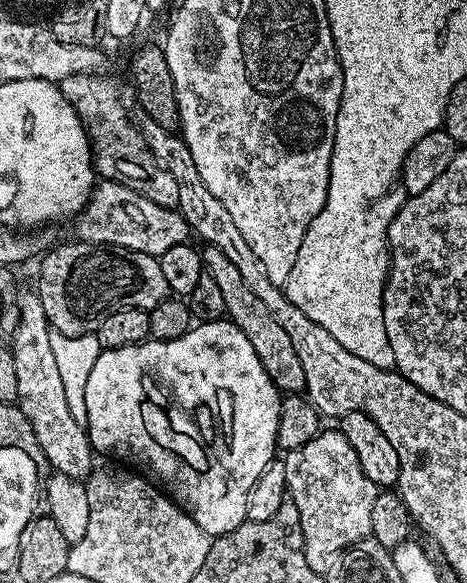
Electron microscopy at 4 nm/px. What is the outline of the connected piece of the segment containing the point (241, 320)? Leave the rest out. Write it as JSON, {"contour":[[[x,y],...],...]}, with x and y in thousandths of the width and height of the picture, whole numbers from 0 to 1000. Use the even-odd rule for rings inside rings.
{"contour":[[[443,419],[433,429],[433,448],[441,468],[463,482],[471,492],[471,503],[478,504],[482,523],[482,542],[497,554],[514,563],[516,569],[531,580],[540,590],[540,599],[557,612],[559,626],[574,640],[578,652],[600,671],[619,676],[640,676],[655,666],[651,633],[645,631],[642,612],[627,597],[625,583],[617,571],[602,563],[591,544],[582,542],[582,533],[574,530],[565,516],[544,504],[540,496],[522,484],[522,475],[507,465],[505,455],[471,427]]]}

